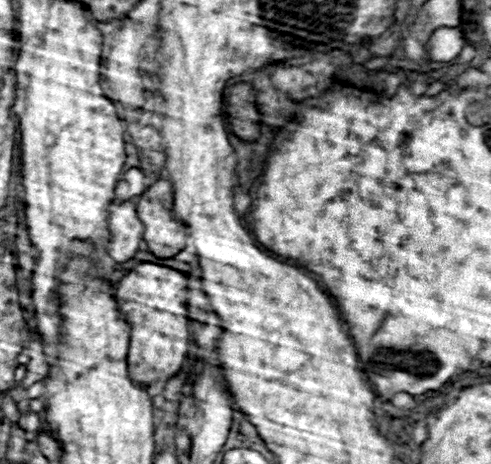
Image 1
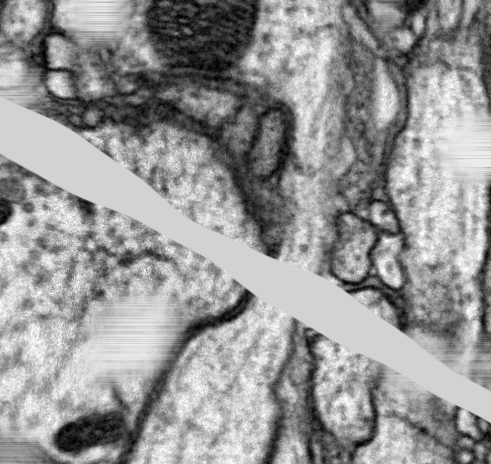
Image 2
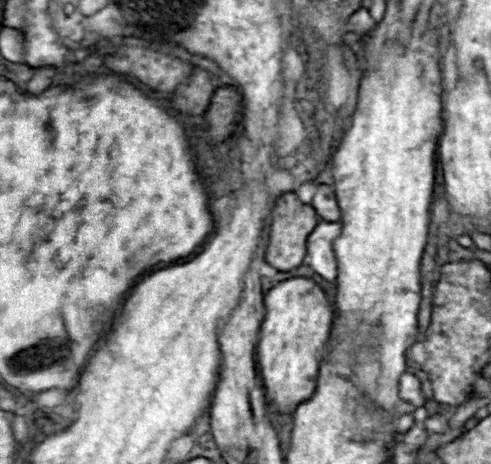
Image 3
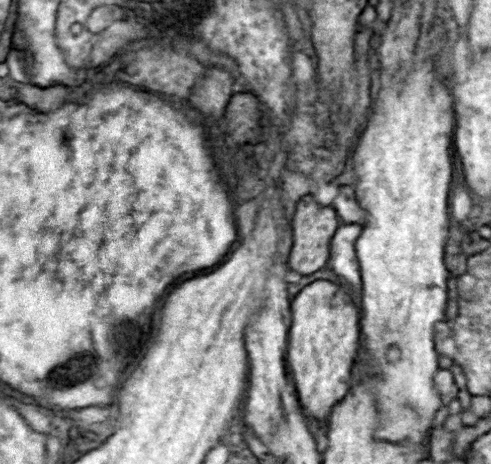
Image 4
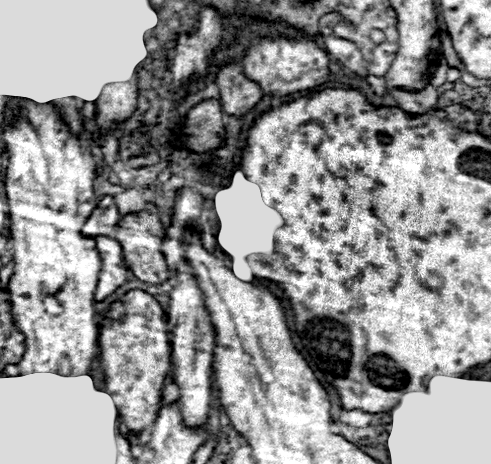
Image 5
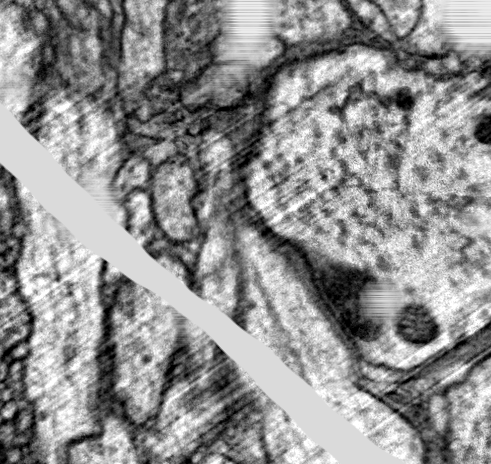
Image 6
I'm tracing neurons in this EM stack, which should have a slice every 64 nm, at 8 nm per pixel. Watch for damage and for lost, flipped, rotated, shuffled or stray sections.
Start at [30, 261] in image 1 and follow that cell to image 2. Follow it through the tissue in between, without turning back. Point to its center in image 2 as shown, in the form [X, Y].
[490, 279]

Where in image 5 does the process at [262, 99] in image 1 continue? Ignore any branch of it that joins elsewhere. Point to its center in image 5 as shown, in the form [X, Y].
[237, 95]

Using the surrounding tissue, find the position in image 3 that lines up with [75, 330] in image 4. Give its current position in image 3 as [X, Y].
[47, 311]

